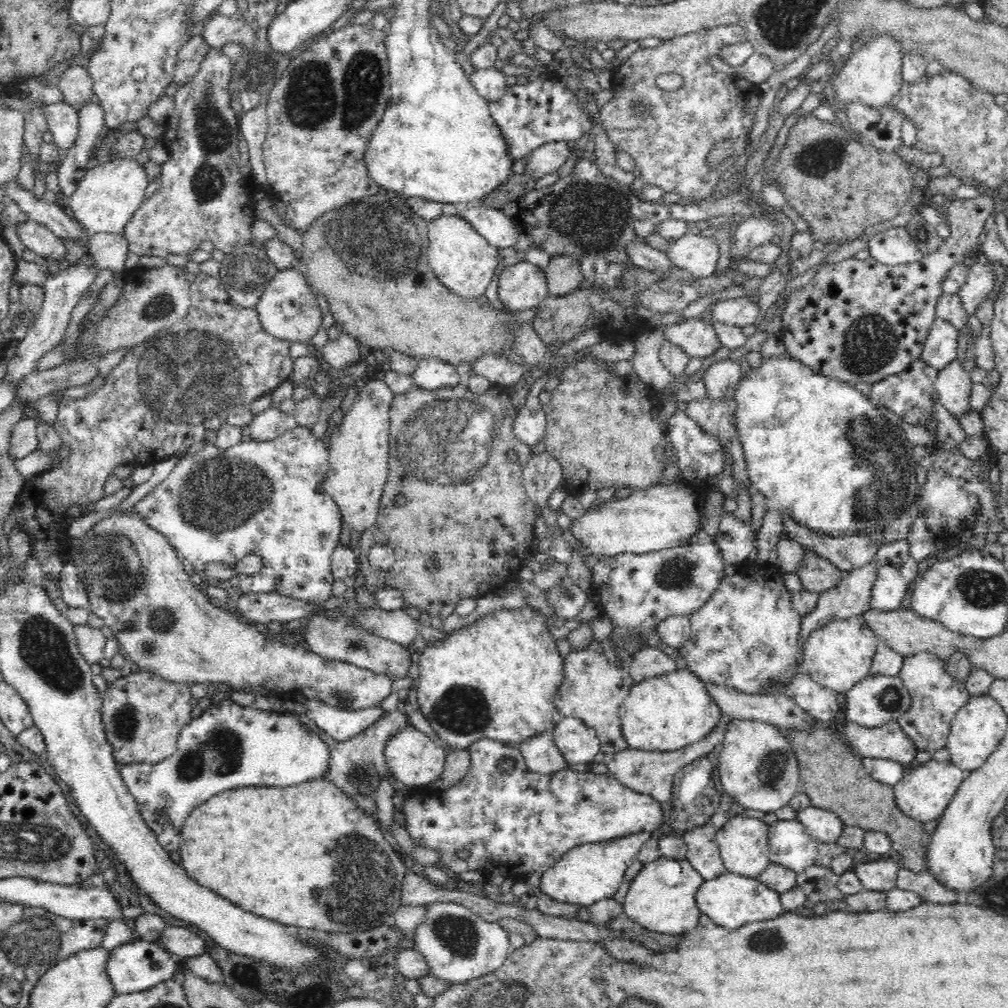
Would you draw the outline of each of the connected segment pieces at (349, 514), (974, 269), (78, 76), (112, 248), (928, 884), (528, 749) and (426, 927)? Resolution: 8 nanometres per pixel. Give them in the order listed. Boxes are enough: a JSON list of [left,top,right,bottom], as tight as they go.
[[322,380,395,532],[958,262,996,316],[58,66,94,111],[88,233,130,273],[896,868,971,904],[519,731,567,774],[413,901,512,983]]

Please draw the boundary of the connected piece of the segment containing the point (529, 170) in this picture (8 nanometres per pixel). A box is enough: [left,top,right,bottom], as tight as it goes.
[524,141,571,178]

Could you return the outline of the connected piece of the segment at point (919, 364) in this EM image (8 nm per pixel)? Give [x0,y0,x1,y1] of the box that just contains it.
[869,358,941,428]

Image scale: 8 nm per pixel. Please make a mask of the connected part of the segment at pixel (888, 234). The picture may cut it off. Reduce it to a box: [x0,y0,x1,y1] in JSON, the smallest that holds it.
[867,226,925,266]

